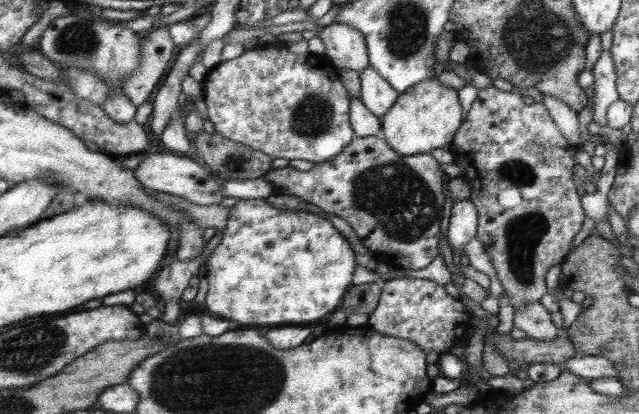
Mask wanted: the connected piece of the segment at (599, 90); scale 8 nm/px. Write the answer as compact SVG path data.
M602 50L591 68L593 80L593 95L590 99L594 122L606 126L608 106L618 99L615 89L615 71L609 50Z

